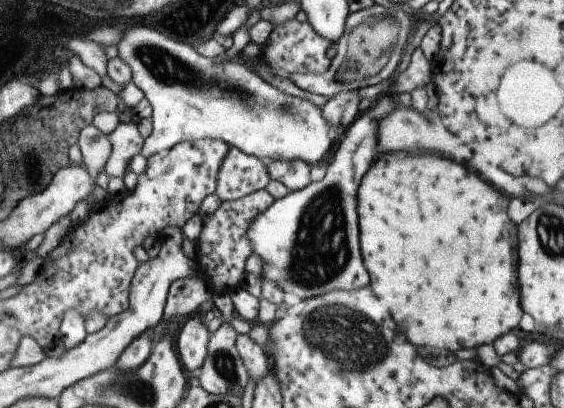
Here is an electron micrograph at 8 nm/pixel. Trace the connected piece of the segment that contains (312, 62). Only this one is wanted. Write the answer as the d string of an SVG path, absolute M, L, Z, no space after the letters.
M294 18L286 20L283 24L276 24L266 40L267 44L262 43L259 59L272 75L292 72L320 75L329 68L333 46L328 40L321 38L307 21L300 22Z

